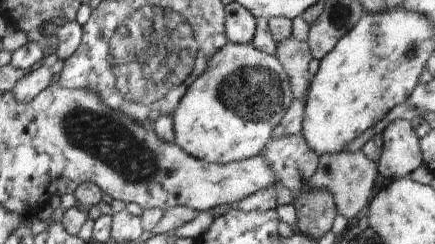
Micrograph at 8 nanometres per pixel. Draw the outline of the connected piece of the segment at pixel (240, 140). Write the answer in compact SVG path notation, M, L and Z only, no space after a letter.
M226 42L209 60L206 69L181 97L172 115L175 144L188 155L207 163L227 164L262 153L274 126L280 123L293 100L289 75L276 56L258 51L251 43Z

